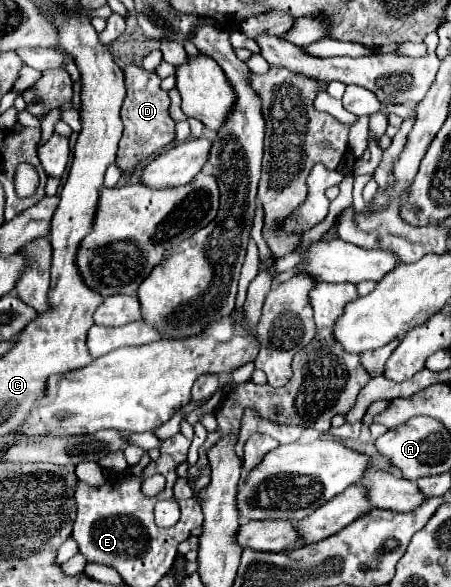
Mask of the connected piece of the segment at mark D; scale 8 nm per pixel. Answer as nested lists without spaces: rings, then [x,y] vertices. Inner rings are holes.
[[[130,65],[124,69],[126,77],[126,101],[122,105],[122,121],[124,121],[124,135],[118,145],[116,165],[122,171],[122,177],[134,175],[138,163],[146,161],[152,155],[158,155],[166,145],[174,143],[176,139],[176,123],[172,121],[168,107],[170,95],[160,89],[160,77],[154,71],[146,71],[138,65]]]

